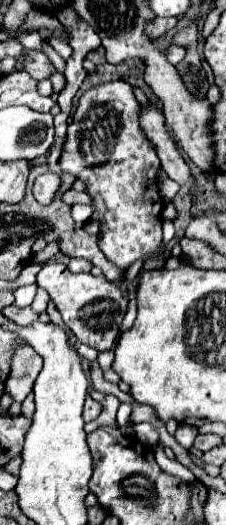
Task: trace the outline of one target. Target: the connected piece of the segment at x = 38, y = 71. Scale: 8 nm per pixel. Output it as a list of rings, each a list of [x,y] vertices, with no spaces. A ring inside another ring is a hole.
[[[25,50],[25,72],[29,72],[31,78],[35,80],[47,80],[51,78],[57,70],[43,52],[35,50]]]

